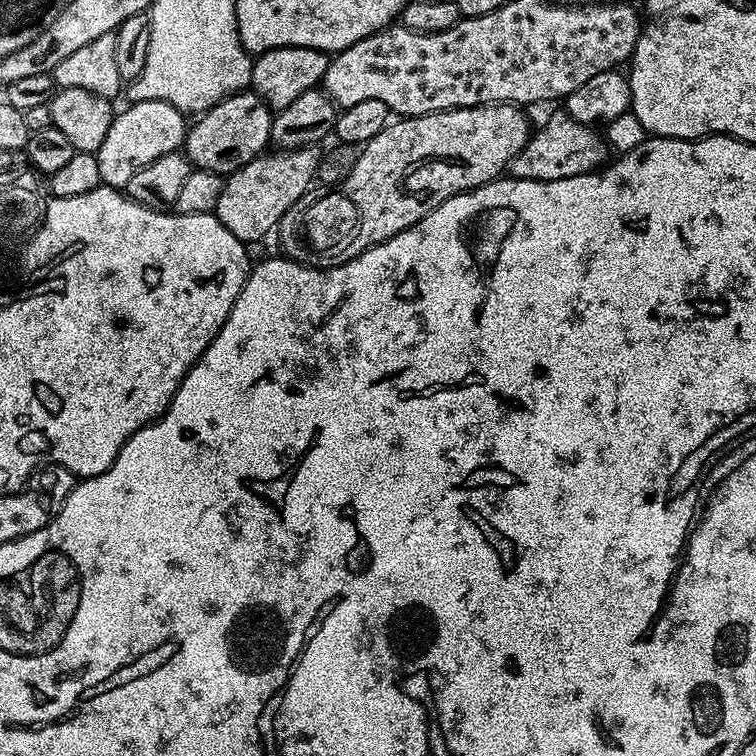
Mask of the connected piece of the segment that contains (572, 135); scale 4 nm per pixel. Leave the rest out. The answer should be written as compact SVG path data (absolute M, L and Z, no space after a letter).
M567 111L556 112L544 128L529 135L526 146L511 160L506 172L517 180L557 180L574 178L587 172L597 171L605 163L606 141L595 127L580 124L568 116Z

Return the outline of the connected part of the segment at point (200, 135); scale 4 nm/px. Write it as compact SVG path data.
M252 90L237 92L219 100L209 112L203 113L196 125L187 129L182 151L192 163L193 169L227 174L237 172L246 162L256 159L269 147L272 139L274 112L262 97Z

